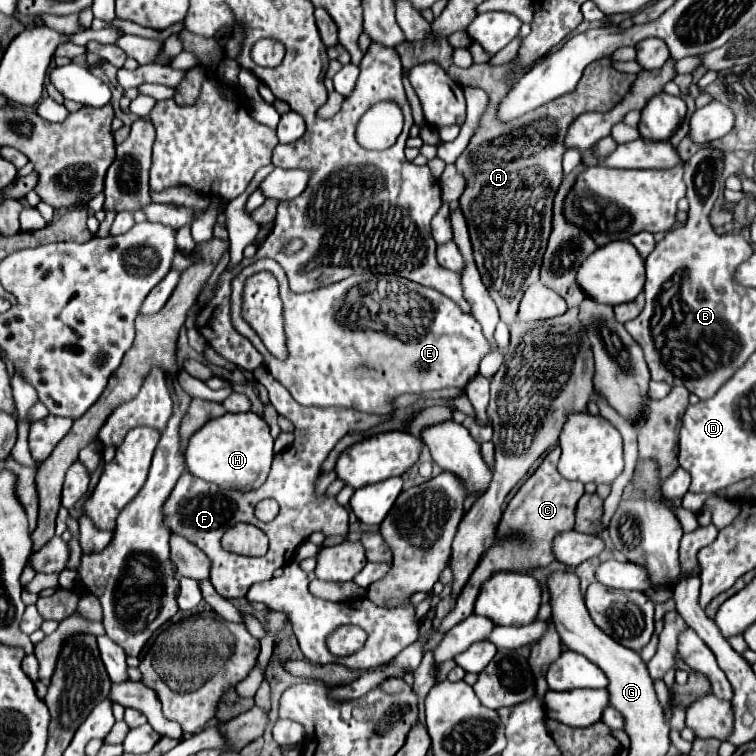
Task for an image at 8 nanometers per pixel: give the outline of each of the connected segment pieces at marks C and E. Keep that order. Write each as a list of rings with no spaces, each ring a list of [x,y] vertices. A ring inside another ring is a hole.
[[[554,447],[544,457],[542,465],[526,479],[526,483],[510,499],[510,503],[506,505],[506,509],[502,513],[498,531],[500,531],[500,535],[512,533],[512,537],[504,537],[504,539],[496,541],[496,545],[484,555],[484,559],[480,561],[476,571],[470,575],[466,587],[462,589],[462,593],[456,601],[456,607],[444,617],[444,621],[440,625],[442,633],[448,633],[456,623],[464,621],[468,615],[474,613],[474,603],[476,603],[480,585],[492,573],[536,569],[536,567],[546,567],[550,563],[556,563],[556,557],[552,555],[552,539],[558,533],[570,531],[574,527],[576,503],[584,495],[584,485],[580,481],[568,481],[558,473],[558,469],[556,469],[558,459],[560,459],[560,447]],[[514,531],[520,531],[520,533],[514,533]],[[516,535],[522,535],[522,537],[516,537]]]
[[[272,259],[244,267],[232,279],[230,319],[234,329],[252,341],[266,359],[266,369],[300,405],[346,407],[364,413],[390,413],[388,401],[404,393],[464,387],[478,373],[480,359],[492,351],[480,323],[462,313],[446,295],[398,275],[352,275],[312,293],[292,293],[286,273]],[[268,269],[280,287],[288,359],[274,359],[258,335],[240,317],[244,281]],[[382,309],[388,309],[388,319]]]

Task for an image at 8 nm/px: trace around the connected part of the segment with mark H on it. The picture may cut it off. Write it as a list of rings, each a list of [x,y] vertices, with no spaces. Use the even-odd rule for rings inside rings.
[[[226,413],[222,417],[210,419],[186,447],[186,467],[192,475],[216,483],[224,489],[250,491],[260,487],[270,471],[274,457],[274,439],[270,427],[256,413]]]

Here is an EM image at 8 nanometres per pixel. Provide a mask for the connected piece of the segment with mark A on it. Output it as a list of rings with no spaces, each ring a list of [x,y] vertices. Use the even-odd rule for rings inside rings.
[[[434,33],[422,41],[400,43],[396,51],[402,57],[402,65],[408,69],[434,59],[452,79],[456,79],[456,83],[480,87],[488,93],[488,107],[480,117],[468,147],[456,161],[458,171],[466,177],[460,209],[470,229],[474,259],[482,281],[498,305],[500,319],[506,325],[512,325],[524,291],[540,277],[540,263],[546,251],[548,233],[552,229],[552,199],[562,181],[564,135],[578,115],[586,111],[608,113],[614,105],[618,105],[634,85],[636,75],[616,71],[610,59],[604,57],[584,69],[584,75],[572,93],[548,101],[520,119],[500,123],[496,119],[496,107],[500,99],[514,87],[512,83],[506,83],[510,63],[500,67],[490,67],[484,63],[460,69],[452,63],[454,49],[450,47],[448,39]],[[512,219],[516,219],[516,223],[512,223]]]

